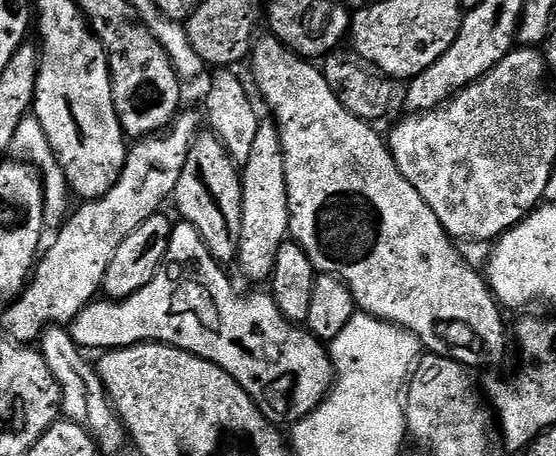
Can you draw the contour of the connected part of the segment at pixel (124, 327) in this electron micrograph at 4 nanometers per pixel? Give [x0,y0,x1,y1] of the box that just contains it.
[71,221,335,424]

